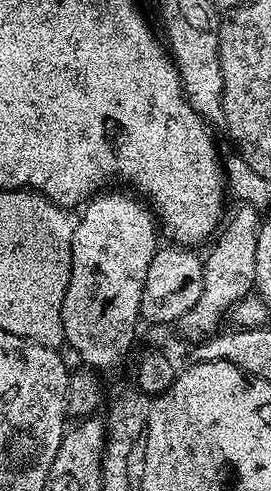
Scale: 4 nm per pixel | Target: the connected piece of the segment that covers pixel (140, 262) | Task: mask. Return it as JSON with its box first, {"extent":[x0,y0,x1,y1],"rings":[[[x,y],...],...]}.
{"extent":[61,193,157,371],"rings":[[[106,193],[86,202],[83,218],[74,222],[71,230],[71,278],[65,291],[65,303],[61,303],[66,344],[71,344],[83,356],[84,366],[96,371],[113,368],[126,355],[131,345],[131,325],[123,321],[123,317],[140,308],[143,280],[157,252],[157,221],[152,210],[134,196]]]}

